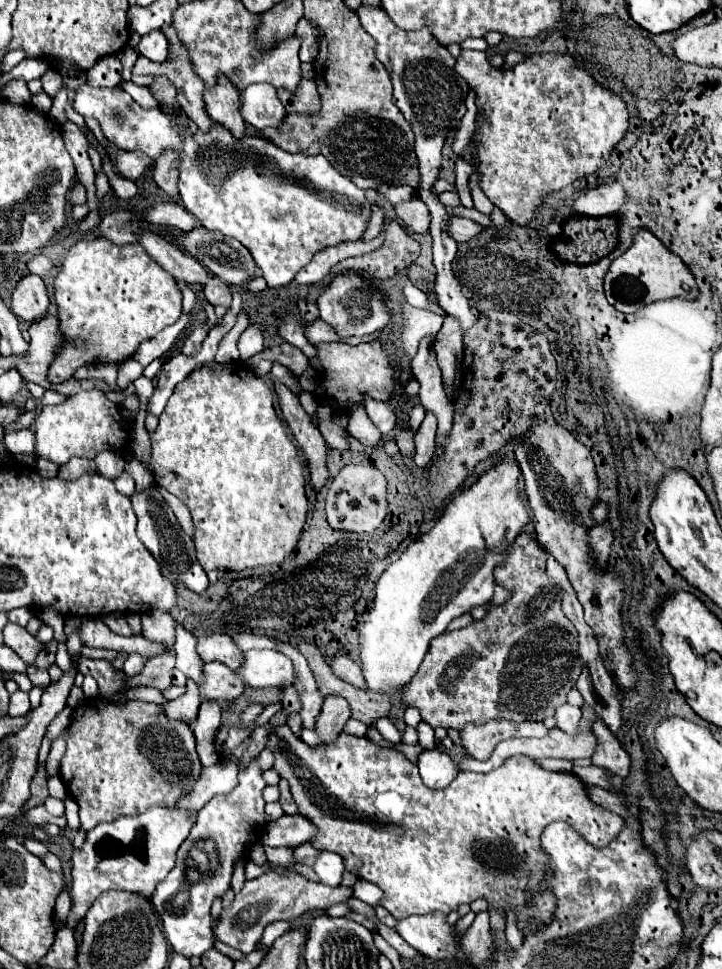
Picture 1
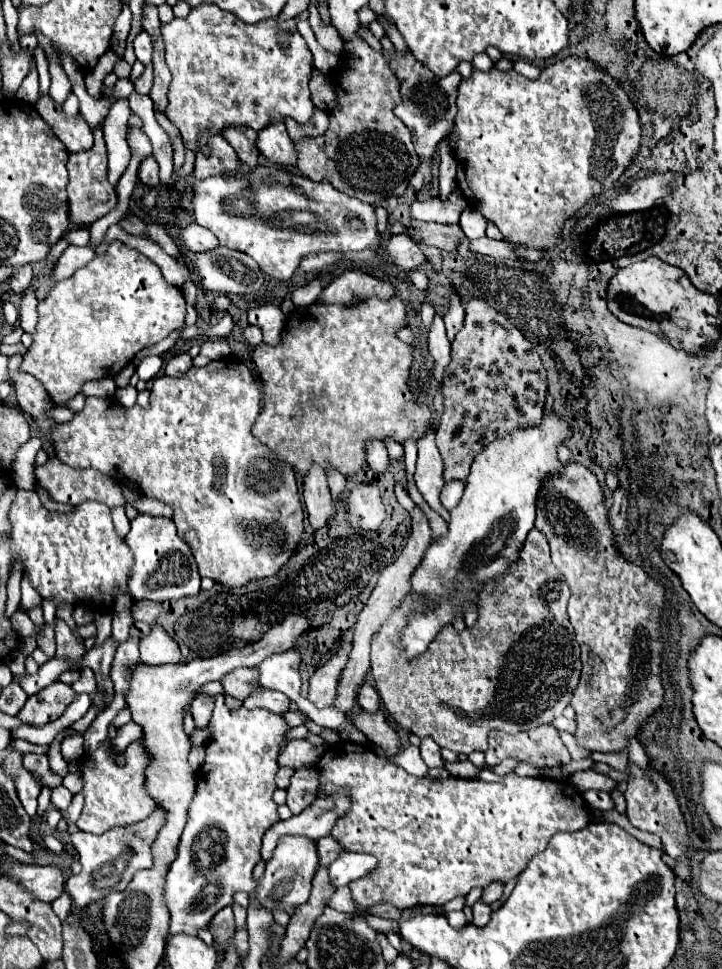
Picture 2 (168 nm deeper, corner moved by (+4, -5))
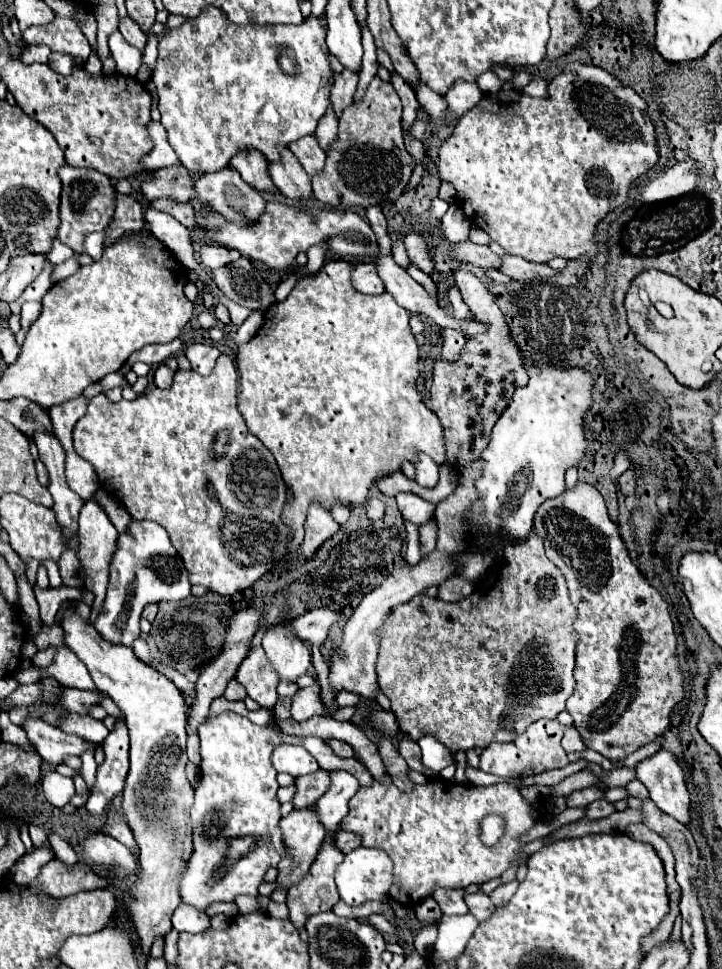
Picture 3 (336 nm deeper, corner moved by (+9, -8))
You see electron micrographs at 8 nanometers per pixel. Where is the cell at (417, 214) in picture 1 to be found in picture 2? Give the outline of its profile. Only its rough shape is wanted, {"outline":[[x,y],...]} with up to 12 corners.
{"outline":[[413,222],[425,244],[457,252],[461,226]]}

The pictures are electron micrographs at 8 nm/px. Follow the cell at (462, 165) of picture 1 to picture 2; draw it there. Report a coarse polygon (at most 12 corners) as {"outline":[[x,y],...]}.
{"outline":[[465,210],[459,226],[469,240],[485,236],[487,220]]}

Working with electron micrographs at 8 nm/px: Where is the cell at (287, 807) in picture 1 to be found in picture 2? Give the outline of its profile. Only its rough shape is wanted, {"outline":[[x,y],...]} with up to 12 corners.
{"outline":[[297,770],[287,788],[287,806],[303,812],[319,792],[315,770]]}

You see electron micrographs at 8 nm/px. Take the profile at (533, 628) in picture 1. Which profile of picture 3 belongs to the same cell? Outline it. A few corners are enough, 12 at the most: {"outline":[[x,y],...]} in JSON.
{"outline":[[542,539],[380,629],[400,731],[452,753],[556,719],[576,635]]}

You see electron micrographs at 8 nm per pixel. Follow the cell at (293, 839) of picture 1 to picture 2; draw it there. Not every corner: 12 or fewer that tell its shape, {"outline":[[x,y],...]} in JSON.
{"outline":[[349,790],[317,798],[301,814],[277,822],[263,836],[263,860],[277,840],[299,834],[329,836],[351,806]]}

